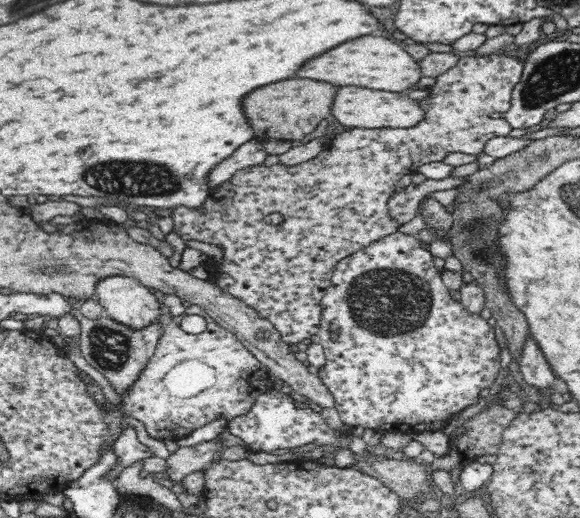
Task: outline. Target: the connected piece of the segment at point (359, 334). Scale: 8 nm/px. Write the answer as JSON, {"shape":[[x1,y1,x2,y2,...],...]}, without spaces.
{"shape":[[396,232,374,241,363,247,353,255,341,259,329,279,329,287,321,301,321,319,319,325,319,342,325,354,325,363,317,373,323,386,331,393,335,400,333,407,337,409,341,422,352,428,363,427,380,432,401,431,414,433,441,428,450,419,450,416,471,407,479,402,482,389,490,387,501,371,500,346,495,340,494,326,489,325,487,319,480,314,471,313,461,301,455,300,449,288,441,282,439,270,433,264,433,255,423,242,411,235]]}

